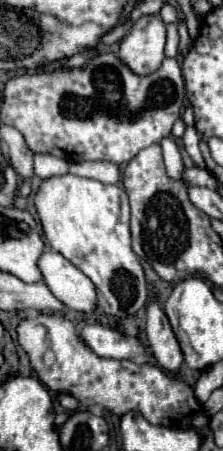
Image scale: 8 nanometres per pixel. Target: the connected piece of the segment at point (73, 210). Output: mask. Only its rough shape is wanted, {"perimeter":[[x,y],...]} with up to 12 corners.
{"perimeter":[[71,173],[41,181],[49,245],[133,315],[147,283],[123,187]]}

